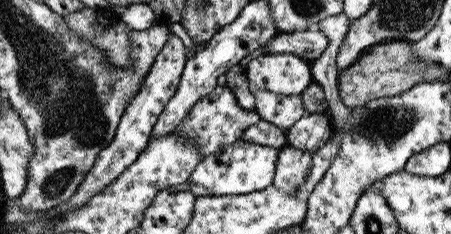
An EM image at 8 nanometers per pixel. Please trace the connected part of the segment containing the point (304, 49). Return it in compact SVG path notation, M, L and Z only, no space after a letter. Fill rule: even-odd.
M318 28L292 33L279 33L269 43L263 45L267 47L265 53L292 53L293 55L302 56L303 59L315 61L326 50L328 46L327 34L321 32Z

